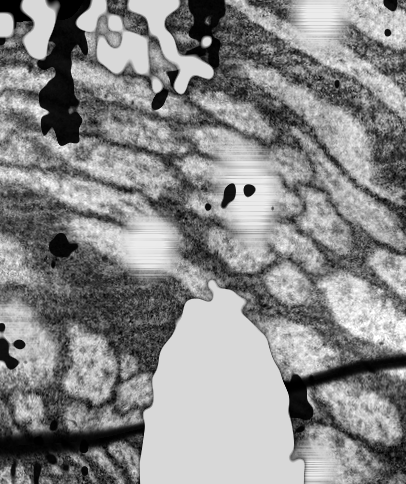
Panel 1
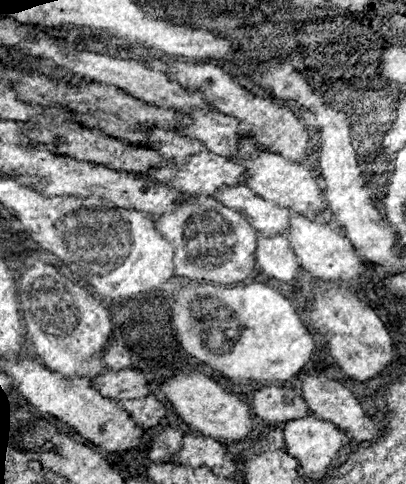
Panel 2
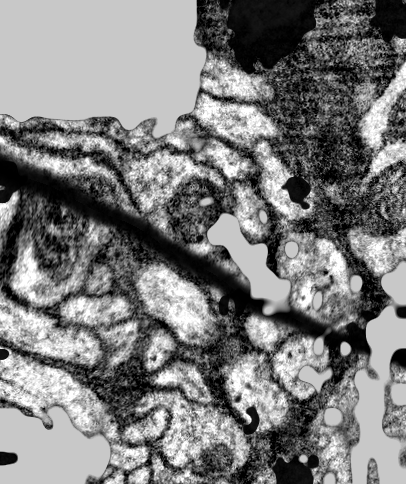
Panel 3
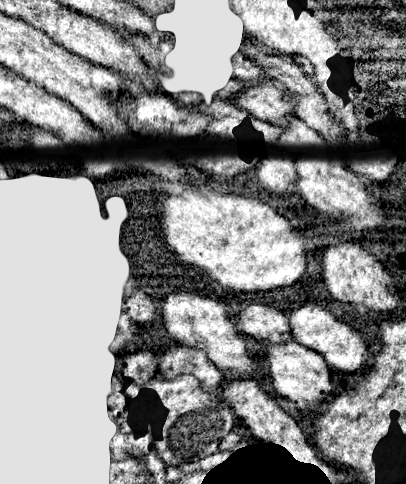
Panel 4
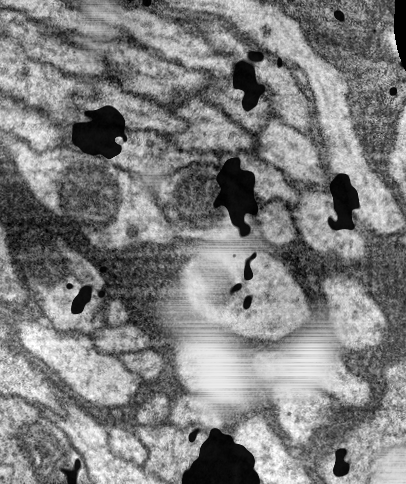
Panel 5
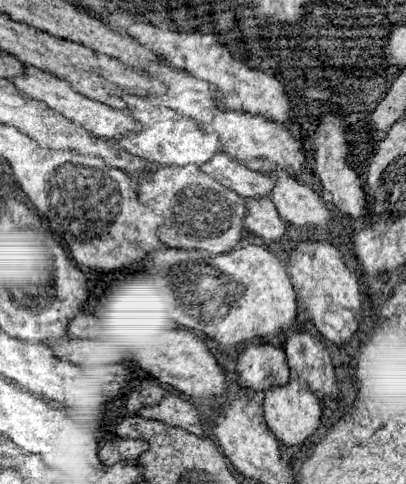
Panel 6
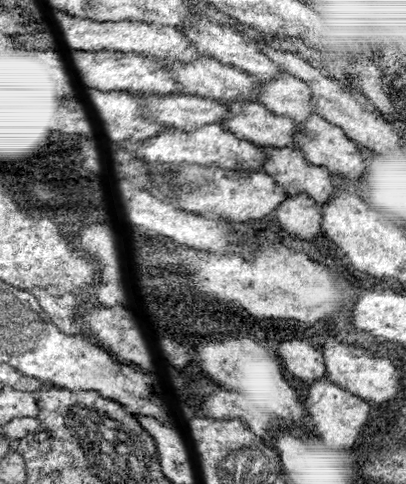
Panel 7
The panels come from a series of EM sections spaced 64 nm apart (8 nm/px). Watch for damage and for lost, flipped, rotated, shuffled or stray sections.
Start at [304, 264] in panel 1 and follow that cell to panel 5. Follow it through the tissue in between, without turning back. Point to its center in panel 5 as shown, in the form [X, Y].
[266, 182]

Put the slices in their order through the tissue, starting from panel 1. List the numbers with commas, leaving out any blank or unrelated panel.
1, 7, 4, 5, 2, 6, 3

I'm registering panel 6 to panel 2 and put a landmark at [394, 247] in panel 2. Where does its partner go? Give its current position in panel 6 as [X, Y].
[376, 211]

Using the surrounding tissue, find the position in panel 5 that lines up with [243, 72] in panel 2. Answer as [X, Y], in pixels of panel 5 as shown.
[246, 22]

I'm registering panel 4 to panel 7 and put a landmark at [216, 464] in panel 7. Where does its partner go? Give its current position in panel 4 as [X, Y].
[169, 433]

